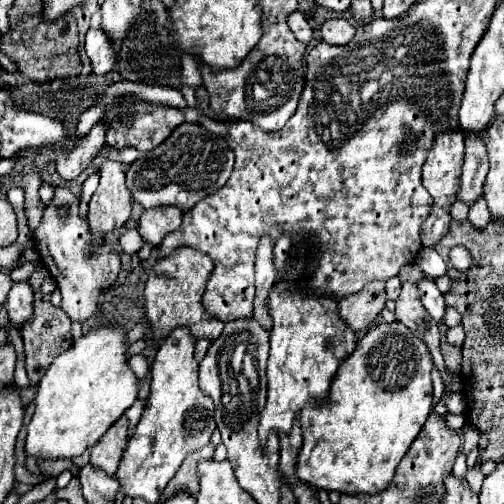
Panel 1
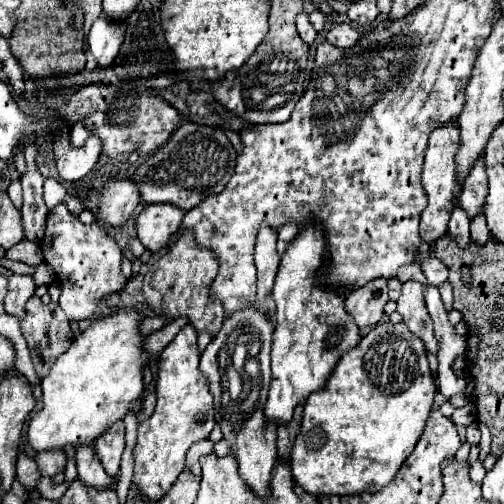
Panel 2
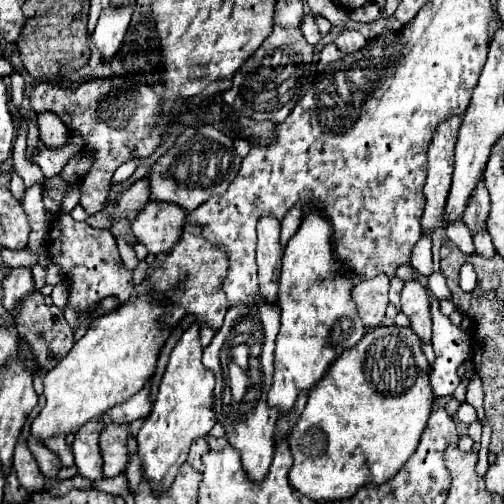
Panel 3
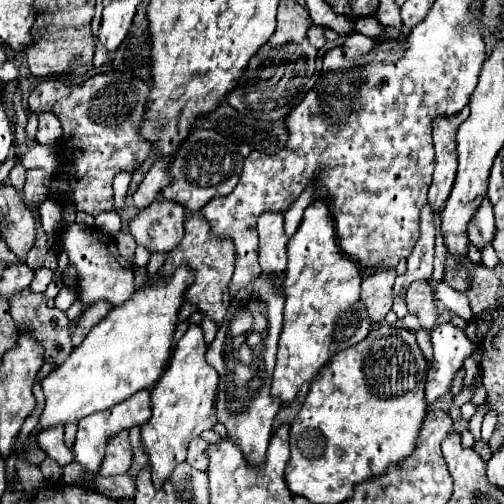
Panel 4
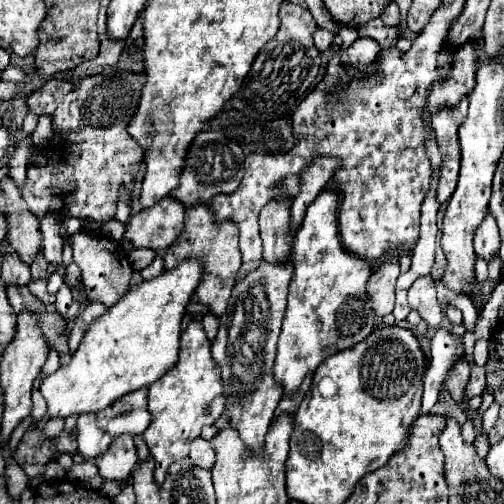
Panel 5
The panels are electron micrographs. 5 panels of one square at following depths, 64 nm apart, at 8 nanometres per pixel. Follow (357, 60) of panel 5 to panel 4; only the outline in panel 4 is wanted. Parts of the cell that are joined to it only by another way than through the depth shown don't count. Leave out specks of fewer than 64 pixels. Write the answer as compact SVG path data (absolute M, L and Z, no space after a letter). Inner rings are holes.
M352 32L352 34L346 38L346 42L344 42L344 54L346 54L348 58L366 54L366 52L372 48L372 44L374 44L372 38L368 38L368 36L364 36L364 34L358 34L358 32Z

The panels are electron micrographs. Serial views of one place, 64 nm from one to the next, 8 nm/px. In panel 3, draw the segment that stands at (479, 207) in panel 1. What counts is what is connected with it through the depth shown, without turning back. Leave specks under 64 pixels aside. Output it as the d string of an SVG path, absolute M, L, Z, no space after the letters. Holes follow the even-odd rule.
M478 230L474 234L474 246L476 246L476 252L486 256L486 258L490 258L494 254L494 246L492 246L492 240L490 240L486 230Z

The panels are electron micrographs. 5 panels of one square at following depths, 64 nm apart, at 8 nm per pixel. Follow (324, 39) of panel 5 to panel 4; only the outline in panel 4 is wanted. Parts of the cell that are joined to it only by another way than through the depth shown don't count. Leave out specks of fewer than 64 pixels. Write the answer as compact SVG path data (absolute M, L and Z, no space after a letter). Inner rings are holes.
M310 24L310 28L308 28L308 40L310 40L310 44L312 44L314 48L322 48L324 42L326 42L324 30L322 30L320 26L316 26L316 24Z

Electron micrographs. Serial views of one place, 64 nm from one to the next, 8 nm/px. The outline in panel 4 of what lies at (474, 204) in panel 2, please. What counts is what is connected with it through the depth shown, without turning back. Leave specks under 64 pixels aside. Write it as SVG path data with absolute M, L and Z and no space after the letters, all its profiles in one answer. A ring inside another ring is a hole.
M484 196L484 202L480 204L476 216L472 216L470 224L468 224L468 236L470 242L476 248L482 248L482 244L492 242L492 232L494 232L494 214L492 214L492 204L490 200Z

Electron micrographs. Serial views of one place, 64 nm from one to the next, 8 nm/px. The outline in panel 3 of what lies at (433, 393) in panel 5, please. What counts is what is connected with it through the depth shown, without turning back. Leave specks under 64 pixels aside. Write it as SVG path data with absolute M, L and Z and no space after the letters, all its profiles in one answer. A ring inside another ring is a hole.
M438 298L430 300L430 310L434 322L432 346L436 352L436 362L430 372L430 384L436 396L452 396L456 386L460 384L456 368L472 356L472 338L440 312Z

